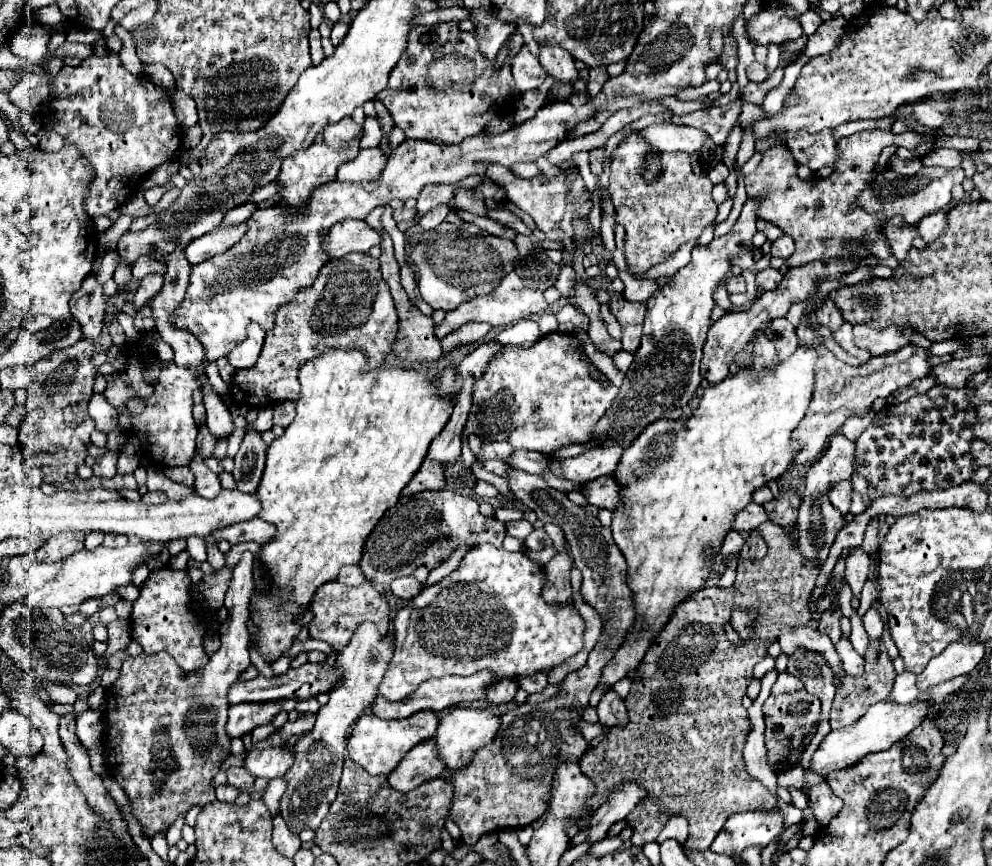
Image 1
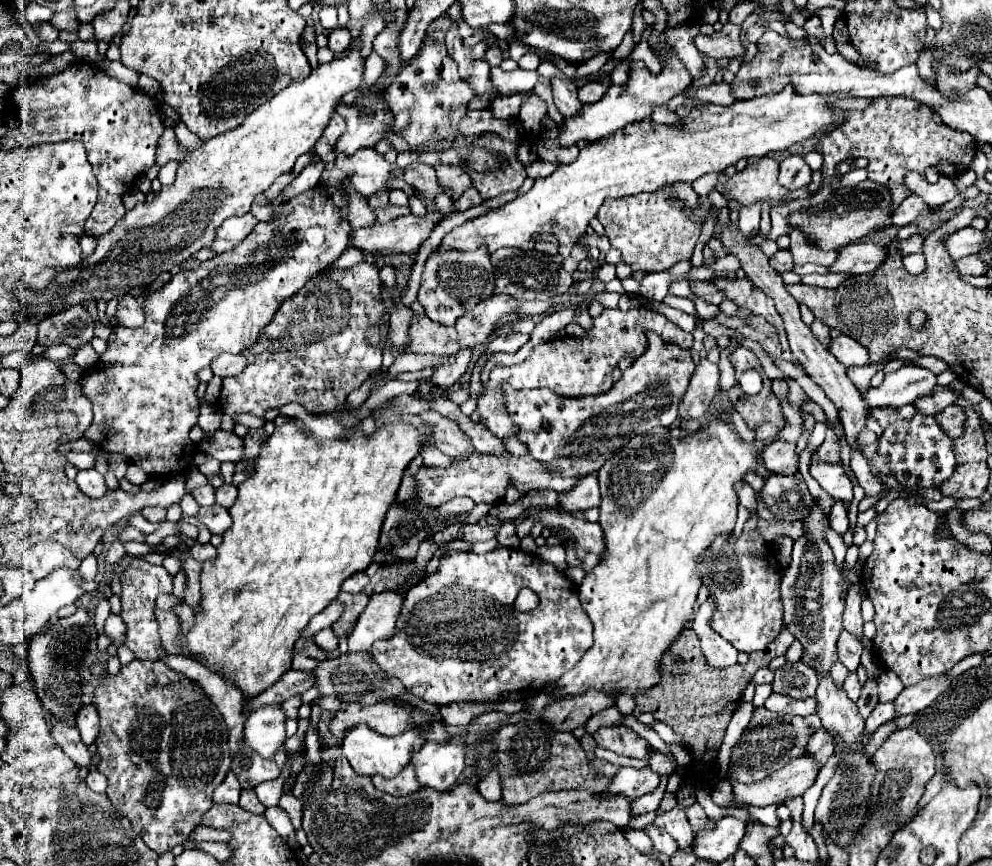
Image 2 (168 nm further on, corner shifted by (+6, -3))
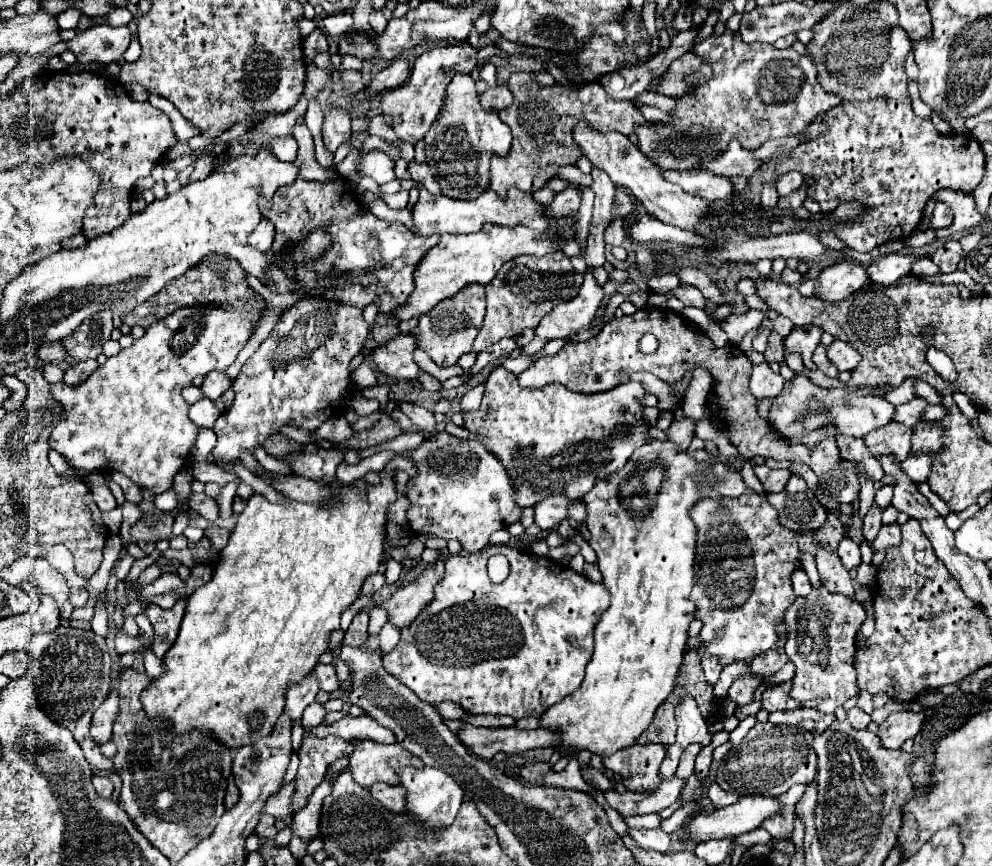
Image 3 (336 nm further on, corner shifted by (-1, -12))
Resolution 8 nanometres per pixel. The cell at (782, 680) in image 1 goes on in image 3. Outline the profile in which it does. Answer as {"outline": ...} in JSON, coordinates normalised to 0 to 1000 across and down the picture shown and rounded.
{"outline":[[[804,818],[800,822],[778,822],[776,834],[804,838],[804,841],[810,841],[823,850],[823,848],[831,845],[841,834],[841,827],[831,827],[831,824],[817,820],[817,818]]]}

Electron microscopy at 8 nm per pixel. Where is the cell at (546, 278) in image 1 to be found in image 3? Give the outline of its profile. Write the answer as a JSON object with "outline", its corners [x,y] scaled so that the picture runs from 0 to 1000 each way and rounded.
{"outline":[[[567,291],[550,293],[546,298],[540,296],[524,296],[510,303],[500,321],[490,328],[490,367],[484,386],[478,393],[478,404],[500,397],[506,390],[520,390],[530,379],[540,379],[548,363],[552,363],[565,349],[573,349],[581,344],[587,330],[587,316],[583,316],[575,303],[575,298]]]}

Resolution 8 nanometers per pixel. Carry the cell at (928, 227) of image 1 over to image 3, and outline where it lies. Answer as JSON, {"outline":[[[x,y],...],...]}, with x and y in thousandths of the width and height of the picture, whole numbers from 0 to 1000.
{"outline":[[[909,293],[889,296],[885,303],[879,303],[873,307],[875,323],[879,328],[887,328],[887,330],[903,328],[909,319],[917,316],[917,307],[923,300],[925,300],[923,296],[909,296]]]}

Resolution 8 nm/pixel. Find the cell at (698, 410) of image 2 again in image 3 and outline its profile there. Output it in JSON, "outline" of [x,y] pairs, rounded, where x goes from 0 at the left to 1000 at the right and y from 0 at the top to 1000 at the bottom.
{"outline":[[[698,483],[679,485],[677,492],[671,497],[671,506],[683,515],[681,520],[692,520],[696,515],[696,510],[698,510],[700,494],[702,494],[702,487]]]}

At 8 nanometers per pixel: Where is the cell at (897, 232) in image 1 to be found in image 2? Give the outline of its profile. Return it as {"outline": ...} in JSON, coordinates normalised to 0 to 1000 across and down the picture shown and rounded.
{"outline":[[[866,278],[850,285],[846,290],[844,301],[836,311],[838,315],[868,318],[886,311],[892,299],[894,299],[894,288],[890,283],[880,278]]]}

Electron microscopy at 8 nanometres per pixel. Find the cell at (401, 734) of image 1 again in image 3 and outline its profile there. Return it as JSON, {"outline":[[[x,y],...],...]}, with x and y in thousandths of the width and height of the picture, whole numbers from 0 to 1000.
{"outline":[[[367,855],[359,861],[351,889],[355,894],[355,898],[367,908],[373,910],[379,903],[387,903],[393,908],[403,905],[403,898],[399,896],[397,882],[403,885],[417,885],[423,887],[427,885],[423,875],[419,875],[417,871],[411,871],[411,866],[403,864],[401,859],[381,859],[375,855]]]}

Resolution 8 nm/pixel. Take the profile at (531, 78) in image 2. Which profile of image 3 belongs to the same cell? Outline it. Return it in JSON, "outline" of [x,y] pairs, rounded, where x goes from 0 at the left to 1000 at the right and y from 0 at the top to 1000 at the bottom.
{"outline":[[[498,99],[498,102],[492,102],[490,106],[484,109],[484,118],[488,118],[488,122],[492,122],[492,127],[508,127],[516,120],[516,106],[512,104],[512,99]]]}

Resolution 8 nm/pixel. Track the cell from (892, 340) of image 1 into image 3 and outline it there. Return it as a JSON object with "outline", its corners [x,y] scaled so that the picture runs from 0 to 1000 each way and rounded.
{"outline":[[[841,393],[835,400],[835,416],[845,425],[845,430],[857,430],[865,423],[865,418],[869,416],[869,411],[853,395],[849,393]]]}

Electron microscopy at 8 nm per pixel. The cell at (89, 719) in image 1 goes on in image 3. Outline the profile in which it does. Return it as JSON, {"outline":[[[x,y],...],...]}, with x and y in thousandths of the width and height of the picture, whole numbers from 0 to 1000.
{"outline":[[[111,797],[109,806],[95,822],[95,829],[93,829],[91,848],[99,859],[105,859],[113,852],[113,834],[117,831],[117,820],[119,820],[119,801],[117,797]]]}

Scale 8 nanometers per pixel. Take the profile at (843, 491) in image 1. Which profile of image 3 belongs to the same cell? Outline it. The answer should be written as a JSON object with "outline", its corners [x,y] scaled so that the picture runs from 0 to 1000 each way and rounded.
{"outline":[[[851,621],[849,626],[847,626],[847,630],[845,630],[845,642],[847,642],[847,647],[849,647],[849,651],[851,651],[851,656],[857,661],[859,656],[865,656],[867,654],[867,633],[865,633],[865,628],[863,626],[859,626],[857,621]]]}

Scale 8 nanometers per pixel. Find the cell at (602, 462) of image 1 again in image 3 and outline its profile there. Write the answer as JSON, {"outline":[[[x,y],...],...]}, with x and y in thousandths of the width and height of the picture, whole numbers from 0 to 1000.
{"outline":[[[446,497],[427,508],[413,531],[421,543],[409,564],[409,575],[413,577],[409,600],[417,617],[462,624],[470,637],[478,640],[494,628],[494,619],[500,612],[524,600],[526,587],[518,580],[516,554],[484,510],[464,508]]]}

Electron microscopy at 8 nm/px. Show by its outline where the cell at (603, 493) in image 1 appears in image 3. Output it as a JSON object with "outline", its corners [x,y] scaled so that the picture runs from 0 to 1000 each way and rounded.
{"outline":[[[567,570],[548,575],[546,580],[542,580],[538,584],[538,605],[544,612],[556,612],[556,610],[560,610],[567,600],[573,598],[573,584],[575,582],[577,582],[577,577],[573,577]]]}

